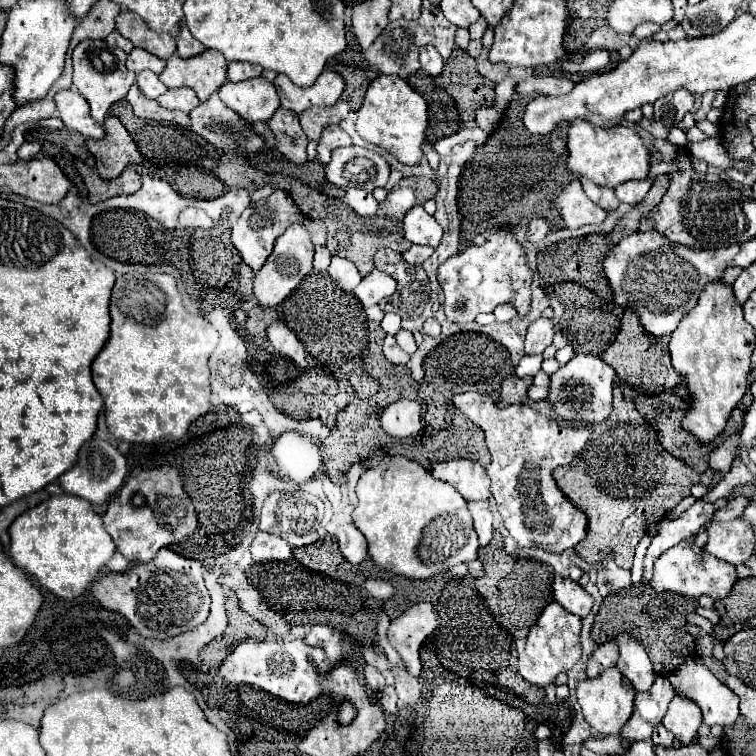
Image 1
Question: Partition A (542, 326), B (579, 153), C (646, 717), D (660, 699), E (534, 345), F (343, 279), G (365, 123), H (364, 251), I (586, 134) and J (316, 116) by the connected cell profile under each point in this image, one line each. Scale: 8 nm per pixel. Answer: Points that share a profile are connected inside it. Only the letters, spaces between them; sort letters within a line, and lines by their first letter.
A E
B I
C D
F
G
H
J

